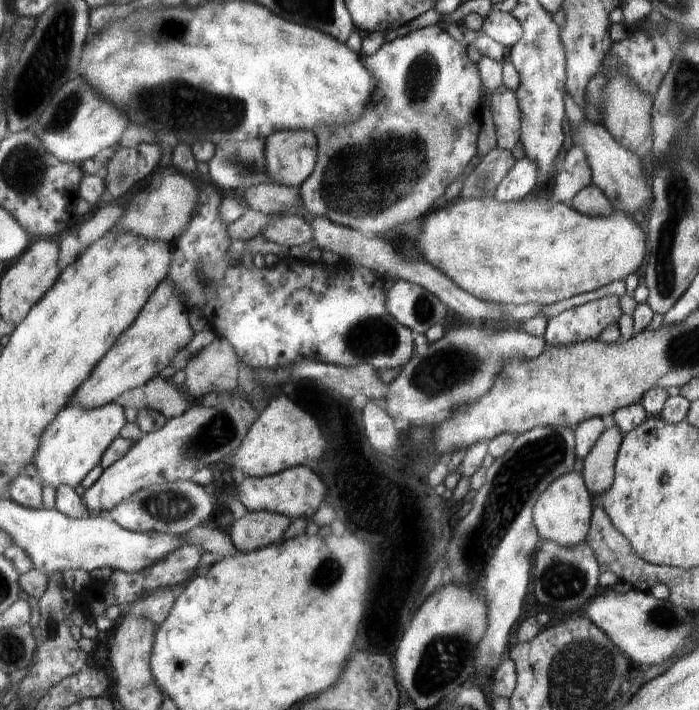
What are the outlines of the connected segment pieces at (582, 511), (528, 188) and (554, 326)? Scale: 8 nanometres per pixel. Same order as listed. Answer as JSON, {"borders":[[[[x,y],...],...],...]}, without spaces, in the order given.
{"borders":[[[[572,471],[554,480],[534,508],[534,525],[545,541],[556,542],[562,548],[572,548],[588,538],[596,501],[589,493],[581,473]]],[[[530,158],[515,160],[510,172],[496,186],[494,198],[502,202],[523,200],[538,184],[538,166]]],[[[604,296],[547,319],[543,338],[548,346],[571,346],[584,340],[597,340],[600,332],[618,323],[622,314],[619,297]]]]}

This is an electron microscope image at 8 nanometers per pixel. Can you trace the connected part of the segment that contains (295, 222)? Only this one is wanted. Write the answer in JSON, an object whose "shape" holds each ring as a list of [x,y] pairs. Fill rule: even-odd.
{"shape":[[[276,215],[261,235],[268,241],[291,248],[313,240],[313,228],[301,216]]]}

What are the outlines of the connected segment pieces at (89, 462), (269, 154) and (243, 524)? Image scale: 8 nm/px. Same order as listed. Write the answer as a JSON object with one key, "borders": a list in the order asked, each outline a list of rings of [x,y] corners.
{"borders":[[[[78,403],[66,406],[42,432],[41,448],[38,448],[37,456],[32,460],[38,481],[55,490],[61,486],[78,486],[86,474],[100,464],[106,448],[116,436],[121,435],[126,424],[124,407],[118,403],[105,404],[102,408],[86,408]]],[[[282,130],[264,142],[266,172],[273,183],[300,188],[317,165],[320,146],[312,131]]],[[[248,511],[242,518],[234,520],[229,539],[239,553],[255,552],[283,540],[290,524],[293,524],[293,520],[288,516]]]]}

